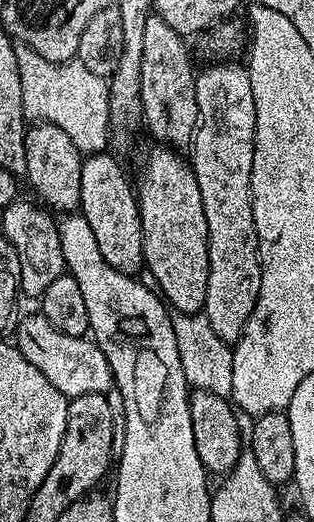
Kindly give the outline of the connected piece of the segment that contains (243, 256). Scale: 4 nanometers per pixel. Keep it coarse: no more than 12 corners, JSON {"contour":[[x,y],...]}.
{"contour":[[195,78],[189,163],[205,206],[203,312],[234,345],[261,290],[253,86]]}

